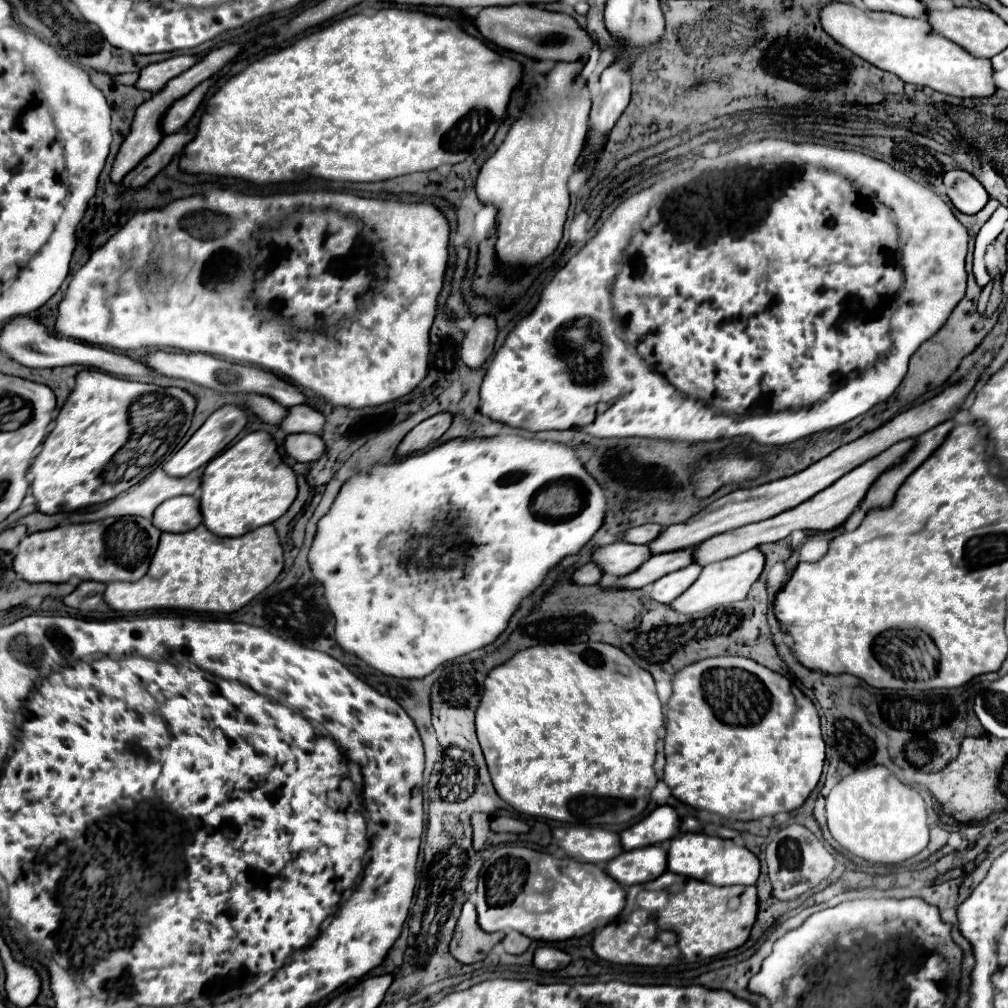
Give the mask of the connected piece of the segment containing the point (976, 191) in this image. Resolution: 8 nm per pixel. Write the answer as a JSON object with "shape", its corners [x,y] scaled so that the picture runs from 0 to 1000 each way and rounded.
{"shape":[[[944,168],[937,174],[938,193],[952,211],[966,213],[980,201],[978,188],[960,170]]]}

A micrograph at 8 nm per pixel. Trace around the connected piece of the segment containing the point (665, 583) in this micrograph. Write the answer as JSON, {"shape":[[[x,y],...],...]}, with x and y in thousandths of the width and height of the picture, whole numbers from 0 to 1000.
{"shape":[[[690,559],[667,566],[643,580],[641,588],[645,590],[645,594],[663,600],[667,598],[667,594],[671,594],[671,590],[675,590],[675,586],[679,586],[679,582],[683,582],[683,578],[687,578],[687,574],[690,574],[690,570],[694,570],[694,566],[696,563],[690,563]]]}

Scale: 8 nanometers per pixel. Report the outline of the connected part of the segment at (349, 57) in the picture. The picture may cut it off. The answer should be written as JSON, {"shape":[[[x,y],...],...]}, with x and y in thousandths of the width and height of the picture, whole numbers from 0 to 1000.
{"shape":[[[379,9],[373,15],[349,15],[329,25],[308,33],[306,37],[296,39],[288,47],[276,49],[278,53],[266,53],[260,59],[248,63],[242,70],[228,76],[220,88],[216,88],[208,96],[208,104],[204,102],[204,110],[200,112],[200,126],[196,126],[194,136],[183,146],[179,154],[179,170],[188,174],[216,174],[216,176],[232,176],[242,178],[252,184],[266,182],[282,182],[297,179],[300,176],[323,178],[323,180],[347,180],[347,182],[369,182],[383,180],[395,174],[427,170],[437,164],[450,164],[460,160],[468,150],[484,144],[496,124],[496,118],[502,114],[504,96],[508,86],[512,86],[512,78],[516,78],[516,63],[508,57],[498,57],[486,47],[482,47],[476,39],[466,37],[460,29],[446,21],[421,13],[411,13],[403,9]]]}

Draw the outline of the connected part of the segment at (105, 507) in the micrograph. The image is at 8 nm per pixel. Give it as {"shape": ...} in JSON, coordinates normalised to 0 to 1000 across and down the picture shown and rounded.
{"shape":[[[155,463],[143,477],[139,477],[137,481],[129,483],[127,487],[123,487],[113,495],[101,500],[101,503],[93,505],[93,507],[83,507],[83,509],[69,509],[67,517],[69,519],[87,519],[87,517],[99,517],[103,513],[145,513],[149,515],[153,505],[163,499],[169,493],[177,493],[177,491],[192,491],[196,489],[198,483],[198,475],[190,475],[188,471],[185,473],[169,473],[165,471],[159,463]]]}

